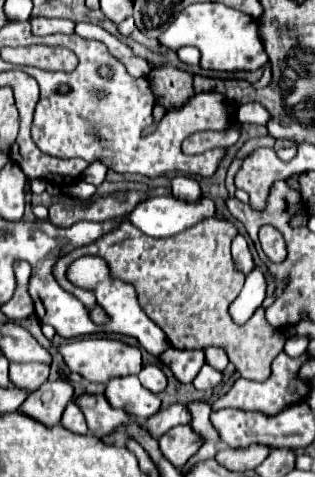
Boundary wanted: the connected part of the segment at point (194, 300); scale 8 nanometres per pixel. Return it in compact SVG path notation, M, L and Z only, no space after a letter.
M214 216L196 224L192 230L184 230L170 238L150 238L130 222L124 222L112 234L100 238L100 242L60 258L56 264L56 280L64 286L64 290L76 294L76 298L88 306L92 320L106 322L106 314L96 306L95 295L66 278L68 266L80 256L100 256L106 260L114 278L130 282L136 288L144 312L166 332L174 348L194 350L222 346L242 378L262 382L270 376L270 364L276 354L284 350L286 338L280 330L266 322L262 308L258 308L244 326L238 326L228 314L228 306L240 294L240 286L244 282L244 276L234 270L230 256L230 244L236 236L238 228L230 220Z

